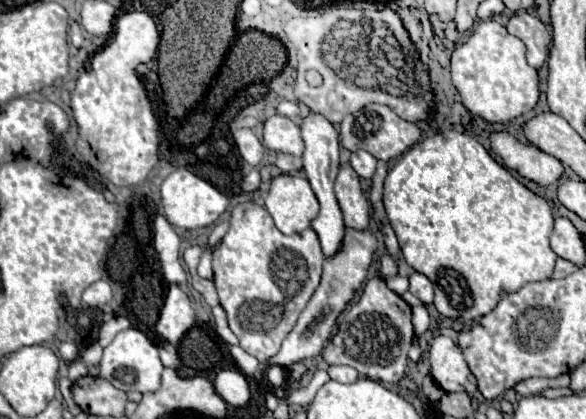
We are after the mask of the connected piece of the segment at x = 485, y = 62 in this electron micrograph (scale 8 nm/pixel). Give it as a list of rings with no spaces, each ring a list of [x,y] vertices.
[[[478,22],[470,38],[452,52],[452,84],[458,88],[464,106],[488,122],[506,124],[534,110],[538,92],[538,72],[526,62],[526,46],[500,22]]]

